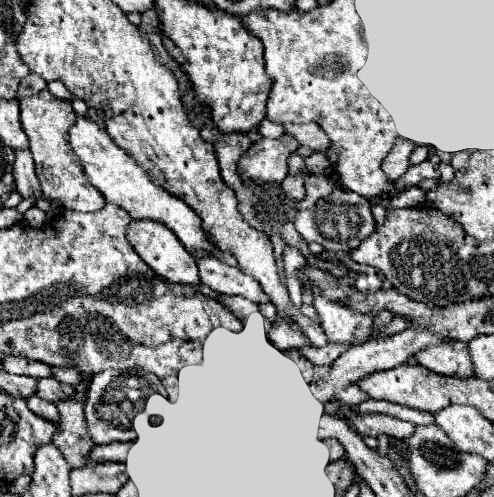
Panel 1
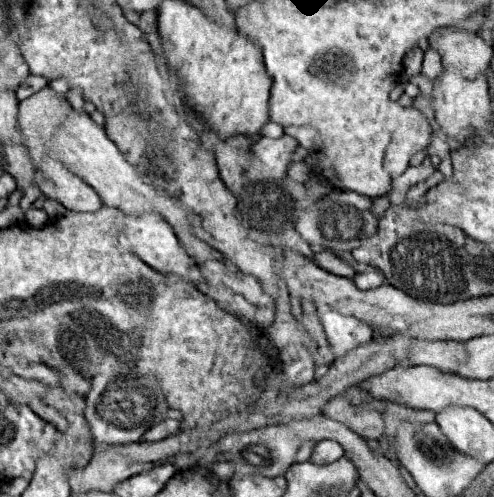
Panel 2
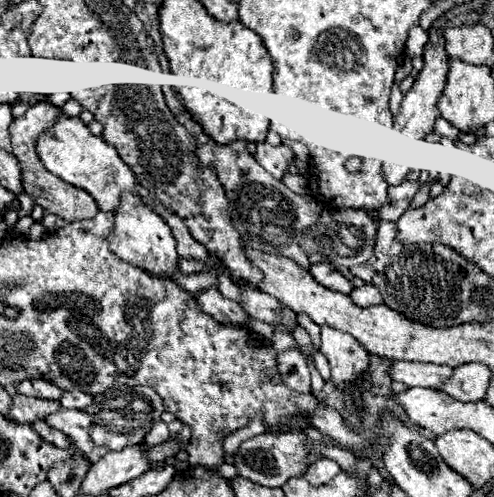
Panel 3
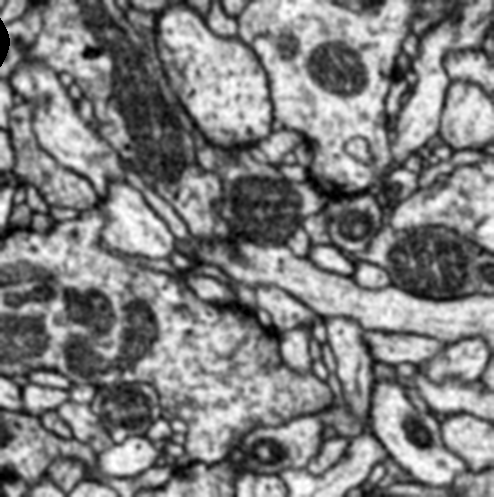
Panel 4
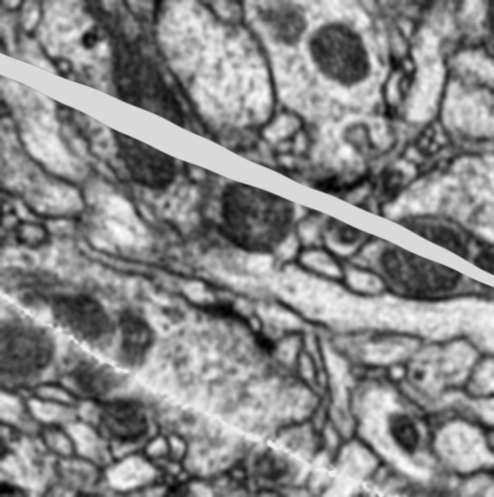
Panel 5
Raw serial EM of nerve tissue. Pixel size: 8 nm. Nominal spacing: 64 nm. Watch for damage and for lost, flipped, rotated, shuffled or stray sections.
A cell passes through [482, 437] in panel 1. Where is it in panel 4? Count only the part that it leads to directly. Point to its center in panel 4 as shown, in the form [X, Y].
[478, 442]

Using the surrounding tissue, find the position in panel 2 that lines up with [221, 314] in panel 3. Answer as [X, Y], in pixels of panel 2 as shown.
[224, 302]

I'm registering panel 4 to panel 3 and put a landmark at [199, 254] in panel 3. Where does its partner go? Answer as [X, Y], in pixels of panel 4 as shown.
[200, 251]

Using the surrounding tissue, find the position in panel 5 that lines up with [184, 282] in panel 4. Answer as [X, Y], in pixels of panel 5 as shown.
[176, 286]

